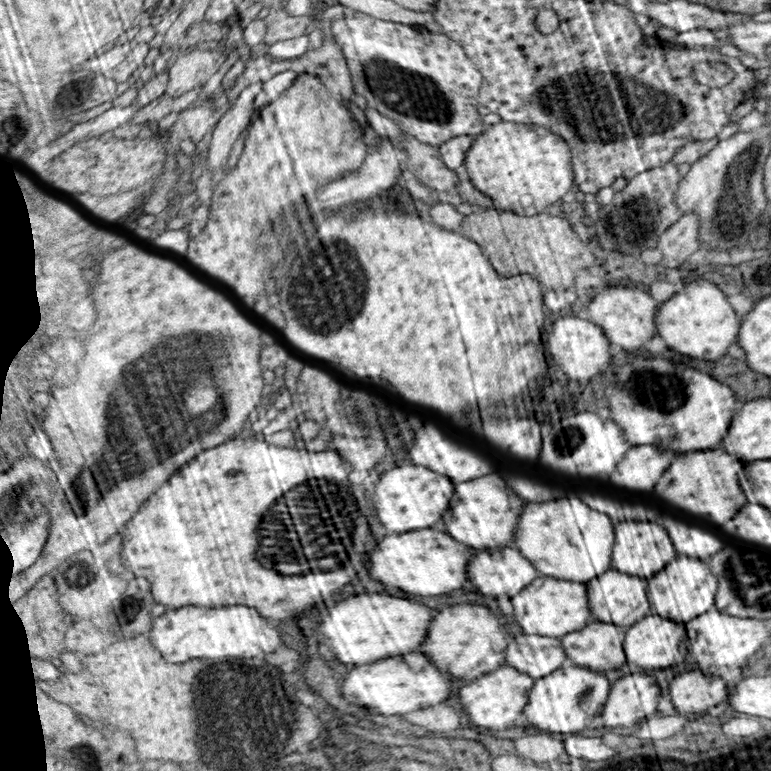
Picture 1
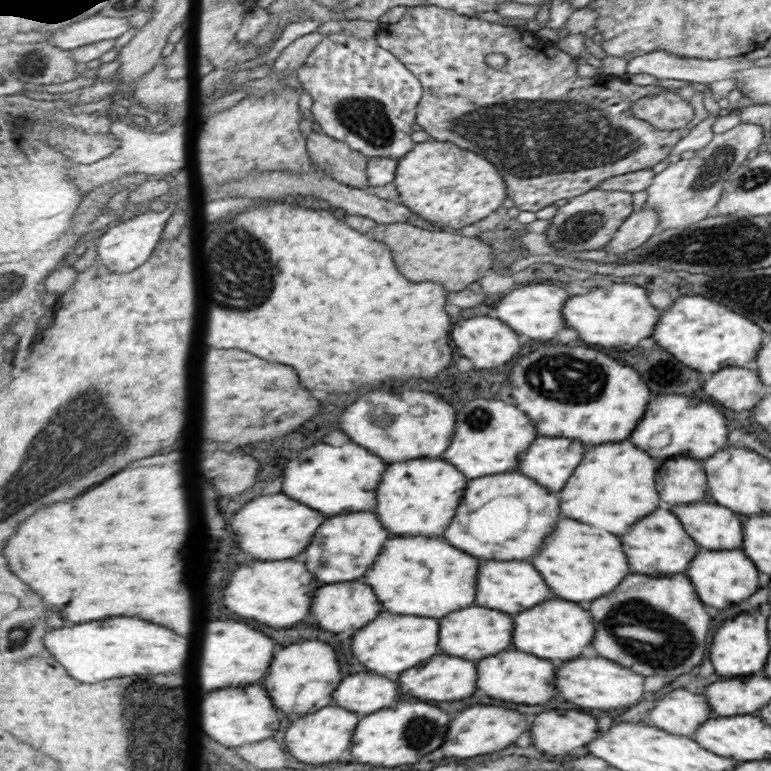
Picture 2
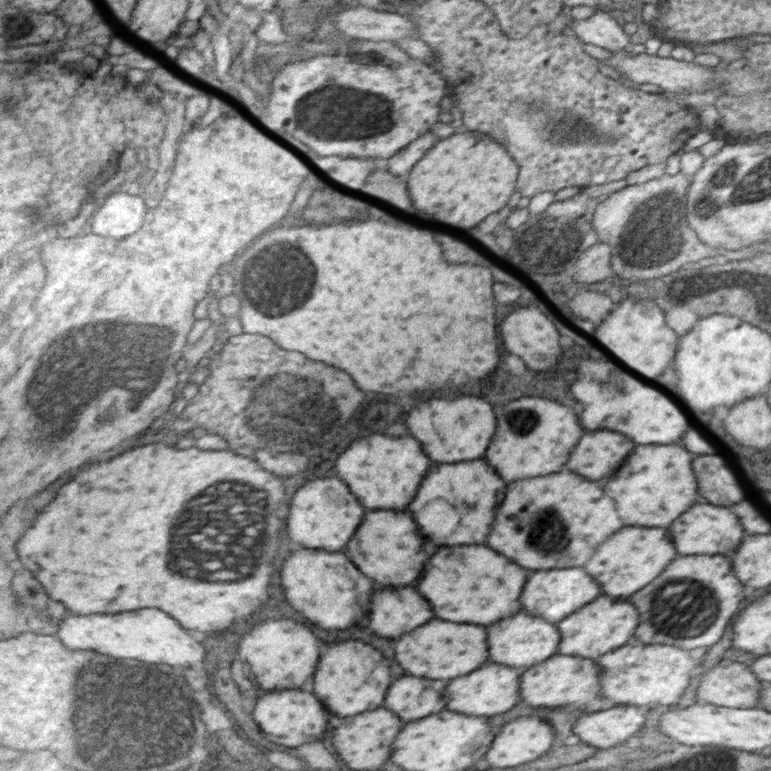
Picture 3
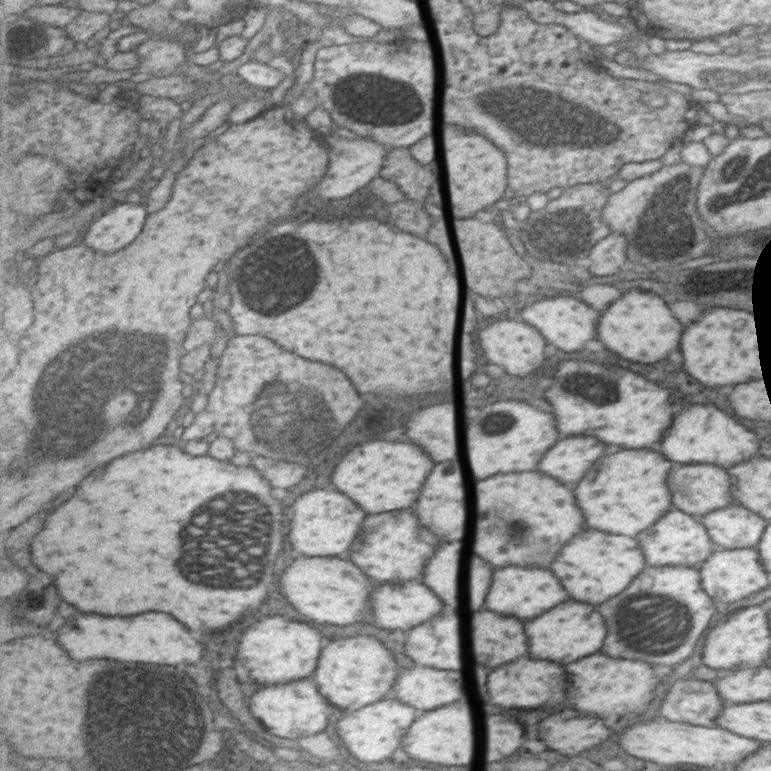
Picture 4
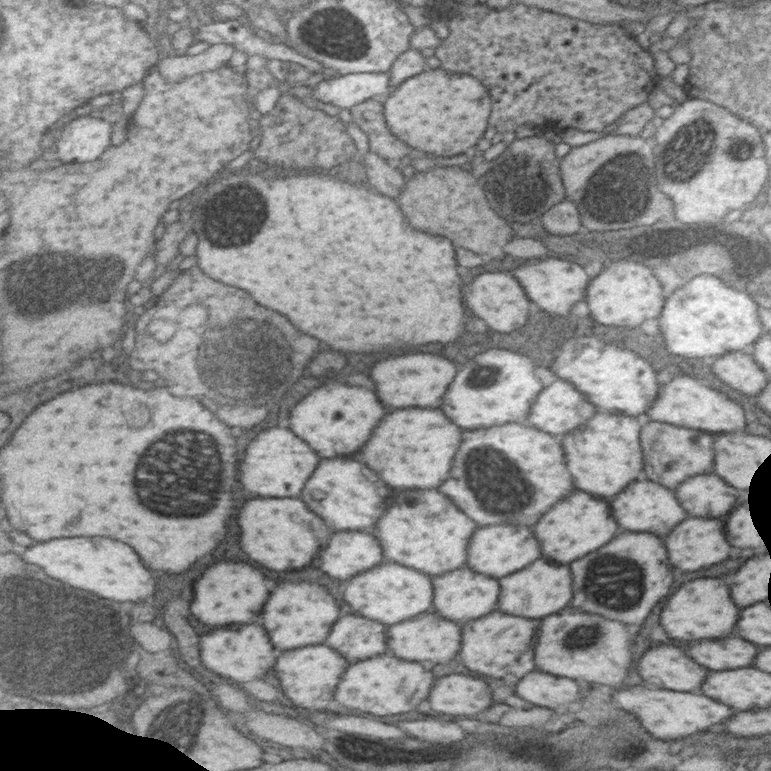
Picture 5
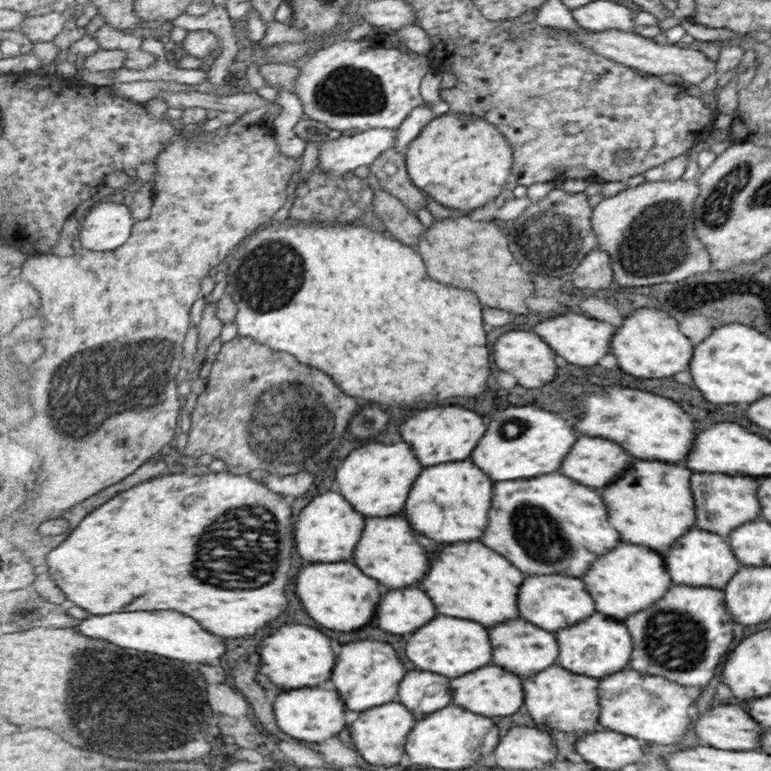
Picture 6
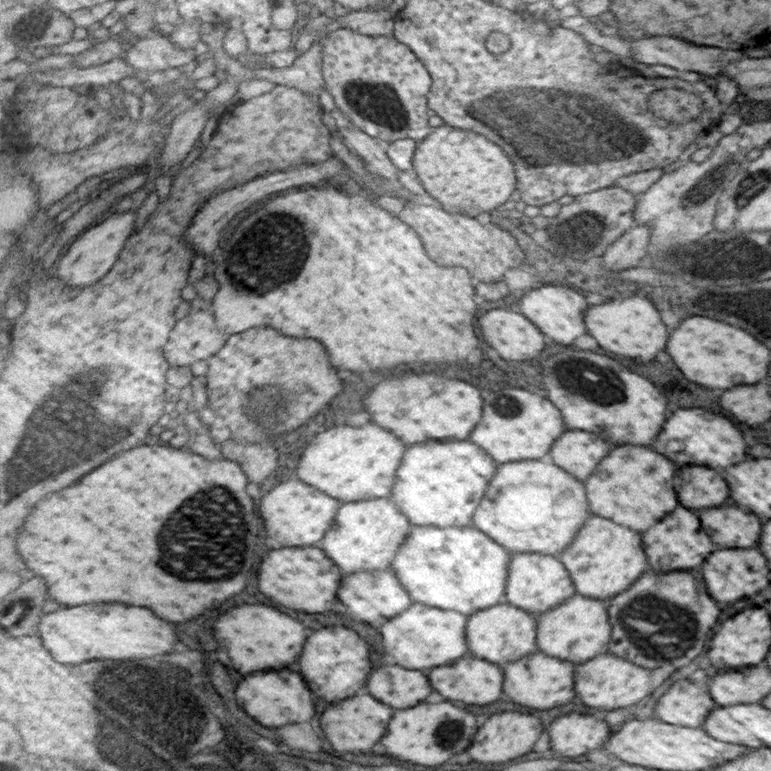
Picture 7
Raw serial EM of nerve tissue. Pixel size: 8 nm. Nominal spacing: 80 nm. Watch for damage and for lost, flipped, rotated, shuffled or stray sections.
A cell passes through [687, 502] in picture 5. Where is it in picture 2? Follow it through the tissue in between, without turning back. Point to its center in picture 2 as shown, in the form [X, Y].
[712, 526]

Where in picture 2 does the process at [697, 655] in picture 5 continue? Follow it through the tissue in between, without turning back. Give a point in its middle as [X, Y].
[746, 695]

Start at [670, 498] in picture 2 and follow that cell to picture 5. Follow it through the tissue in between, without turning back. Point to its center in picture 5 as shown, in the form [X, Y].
[673, 455]

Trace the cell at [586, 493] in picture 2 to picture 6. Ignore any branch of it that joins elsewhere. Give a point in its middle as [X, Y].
[653, 507]

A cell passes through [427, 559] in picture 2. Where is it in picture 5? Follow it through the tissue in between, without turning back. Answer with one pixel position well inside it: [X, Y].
[424, 530]

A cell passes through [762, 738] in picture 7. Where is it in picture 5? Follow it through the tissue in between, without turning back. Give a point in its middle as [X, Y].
[747, 689]

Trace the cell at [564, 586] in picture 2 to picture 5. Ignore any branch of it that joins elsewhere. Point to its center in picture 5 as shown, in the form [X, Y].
[582, 523]

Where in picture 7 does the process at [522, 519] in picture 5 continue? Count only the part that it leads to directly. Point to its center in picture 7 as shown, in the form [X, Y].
[540, 507]

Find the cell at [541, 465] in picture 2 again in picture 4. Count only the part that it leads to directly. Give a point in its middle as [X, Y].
[571, 460]

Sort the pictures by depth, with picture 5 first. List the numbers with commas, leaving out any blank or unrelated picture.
5, 6, 3, 4, 1, 7, 2

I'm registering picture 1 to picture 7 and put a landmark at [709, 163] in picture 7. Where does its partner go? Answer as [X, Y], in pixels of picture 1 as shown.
[752, 128]

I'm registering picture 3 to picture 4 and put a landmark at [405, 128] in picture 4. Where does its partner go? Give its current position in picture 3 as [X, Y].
[380, 143]

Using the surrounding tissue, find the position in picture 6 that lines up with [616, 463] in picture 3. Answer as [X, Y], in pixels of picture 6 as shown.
[605, 471]

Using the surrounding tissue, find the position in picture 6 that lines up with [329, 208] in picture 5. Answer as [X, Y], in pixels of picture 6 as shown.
[361, 265]

